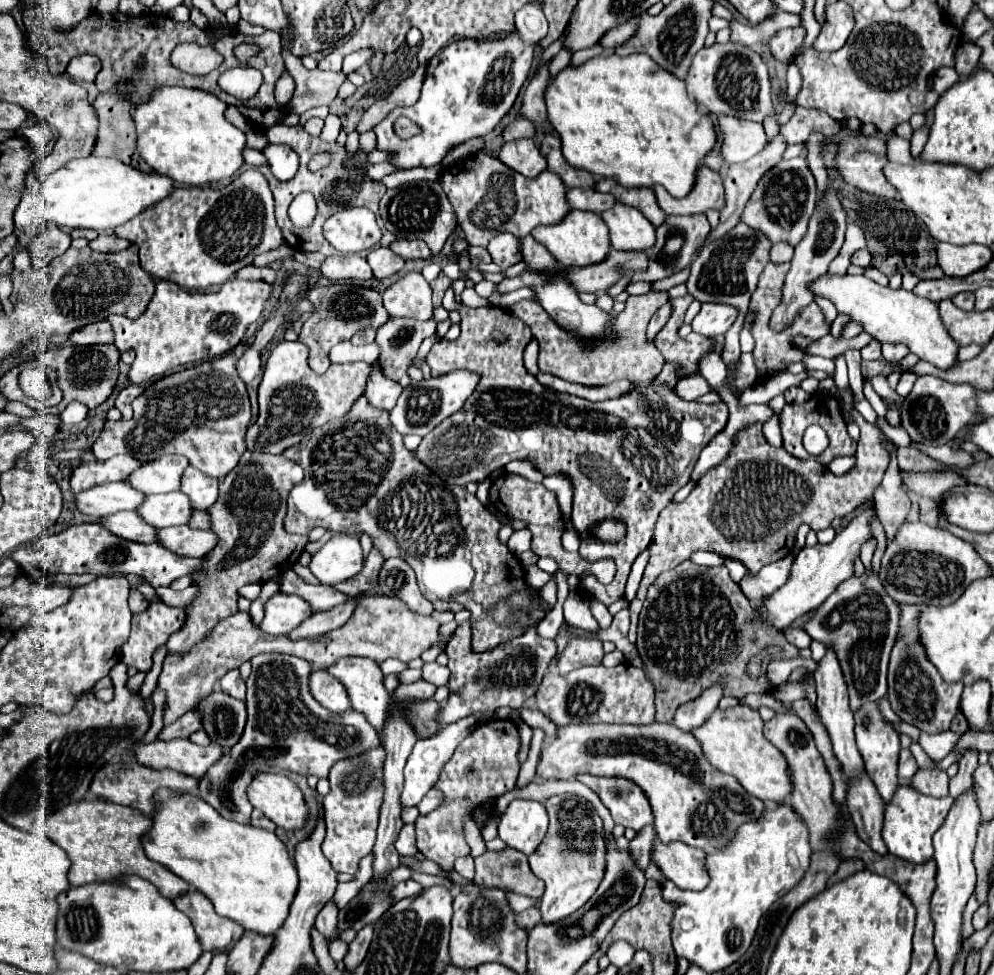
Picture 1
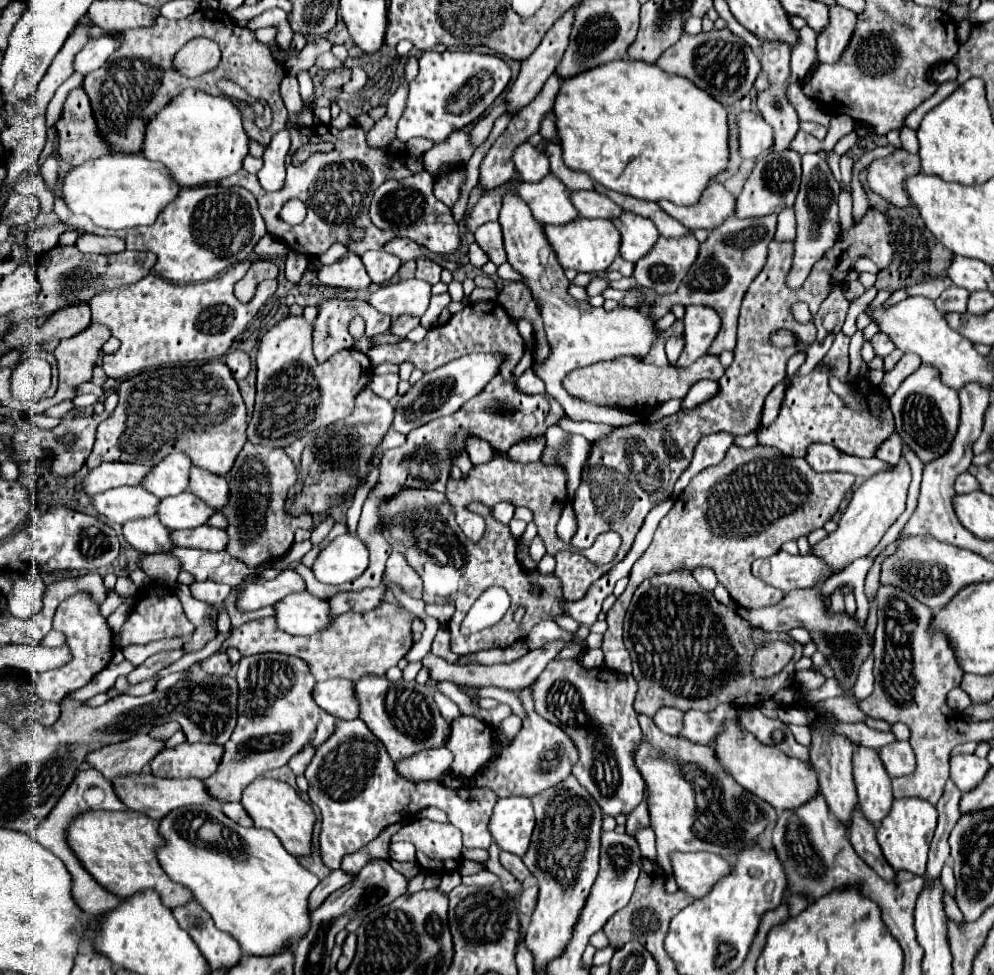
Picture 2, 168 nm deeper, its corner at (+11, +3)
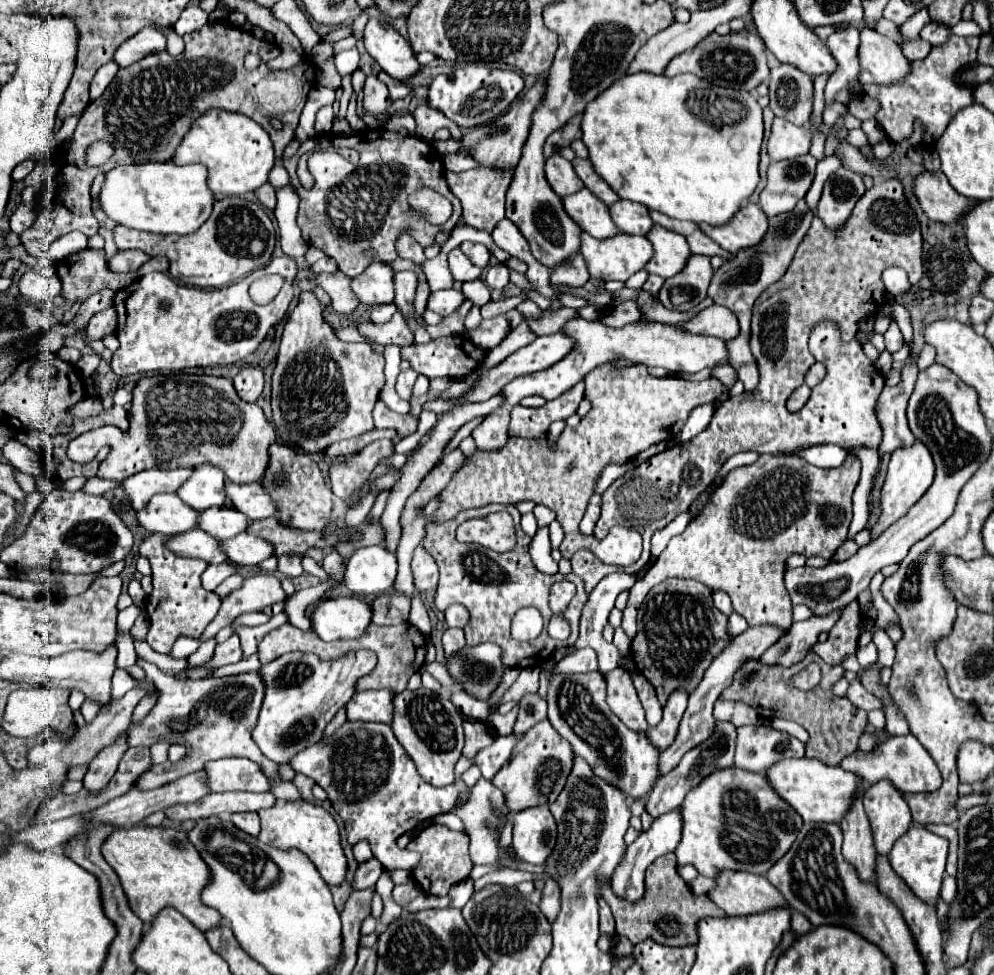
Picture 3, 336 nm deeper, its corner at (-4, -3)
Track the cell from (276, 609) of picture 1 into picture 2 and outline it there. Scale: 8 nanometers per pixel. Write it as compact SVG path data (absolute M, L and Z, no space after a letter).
M309 592L289 594L273 608L277 628L295 636L309 636L329 624L329 604Z

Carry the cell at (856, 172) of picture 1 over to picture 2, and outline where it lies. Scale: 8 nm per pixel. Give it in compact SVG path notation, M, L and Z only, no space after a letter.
M895 150L885 158L875 158L867 166L867 184L873 192L883 196L893 206L909 206L903 190L903 180L921 172L917 154Z

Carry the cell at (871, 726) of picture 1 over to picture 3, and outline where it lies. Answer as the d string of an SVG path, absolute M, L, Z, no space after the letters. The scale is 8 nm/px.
M876 782L864 792L864 812L870 820L874 846L880 856L888 856L894 842L904 836L912 824L908 804L888 782Z

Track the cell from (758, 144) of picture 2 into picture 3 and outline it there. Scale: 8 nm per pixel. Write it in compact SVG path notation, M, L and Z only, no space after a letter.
M786 118L774 120L772 134L768 140L768 152L774 162L804 156L810 152L810 144L812 132L808 126L796 126Z

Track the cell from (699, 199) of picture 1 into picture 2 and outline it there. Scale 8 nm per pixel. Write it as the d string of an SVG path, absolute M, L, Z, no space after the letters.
M711 180L709 186L703 190L699 202L693 206L675 206L675 204L665 202L665 200L661 200L659 206L671 218L679 220L685 228L711 230L717 224L721 224L727 216L733 214L735 198L721 184L715 184L715 180Z

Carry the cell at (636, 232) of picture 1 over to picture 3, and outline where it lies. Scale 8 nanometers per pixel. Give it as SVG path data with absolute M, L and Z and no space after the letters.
M654 226L648 234L648 240L652 242L656 256L652 258L652 262L648 262L646 270L650 274L662 276L664 280L676 276L692 256L688 242L680 234L670 232L662 226Z

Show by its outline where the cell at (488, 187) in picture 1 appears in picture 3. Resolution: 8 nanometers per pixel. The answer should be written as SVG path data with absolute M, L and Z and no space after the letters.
M588 188L566 196L564 208L590 236L612 238L620 232L608 212L608 206L600 198L596 198Z

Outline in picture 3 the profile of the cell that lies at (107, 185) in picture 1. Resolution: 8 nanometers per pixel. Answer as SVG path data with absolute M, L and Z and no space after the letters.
M148 162L112 168L106 174L100 200L104 214L118 224L154 234L180 236L196 232L208 220L216 202L214 192L208 188L206 166L176 166L174 162Z

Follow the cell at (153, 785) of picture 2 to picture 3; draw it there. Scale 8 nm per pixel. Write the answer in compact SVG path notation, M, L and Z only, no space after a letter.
M212 792L200 802L170 806L166 812L172 820L200 820L218 814L236 814L236 812L258 812L262 808L274 806L276 796L270 792Z

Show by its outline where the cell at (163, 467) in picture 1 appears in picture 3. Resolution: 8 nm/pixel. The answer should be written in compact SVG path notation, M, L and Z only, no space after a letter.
M216 466L194 468L192 478L176 492L194 510L206 510L212 506L226 506L226 474Z

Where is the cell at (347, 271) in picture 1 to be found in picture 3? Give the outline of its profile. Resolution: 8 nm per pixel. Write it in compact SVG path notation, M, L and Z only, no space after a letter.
M374 262L360 276L352 278L352 290L362 304L392 304L394 302L394 270L388 264Z

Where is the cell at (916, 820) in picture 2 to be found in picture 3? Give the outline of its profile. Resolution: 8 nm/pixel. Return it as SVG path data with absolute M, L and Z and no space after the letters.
M914 824L908 834L904 834L904 838L900 838L900 842L896 842L896 846L890 852L890 866L892 870L906 882L906 886L926 904L936 906L938 896L940 896L940 886L942 886L942 878L944 878L944 866L946 866L946 854L948 854L948 840L940 838L928 830L924 830L924 826Z

